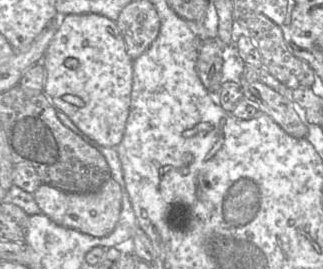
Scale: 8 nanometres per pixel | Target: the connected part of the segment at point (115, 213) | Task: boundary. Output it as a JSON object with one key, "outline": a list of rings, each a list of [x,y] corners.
{"outline":[[[112,178],[94,192],[69,193],[41,184],[33,195],[41,213],[48,216],[56,224],[76,229],[94,237],[109,235],[114,230],[121,212],[121,189]]]}

